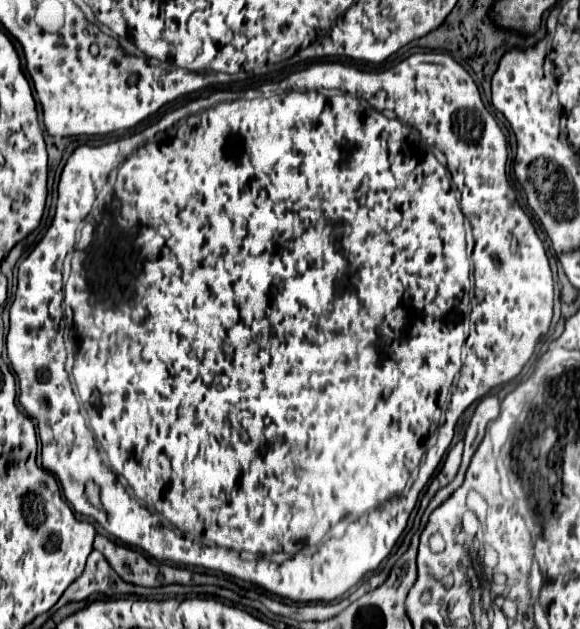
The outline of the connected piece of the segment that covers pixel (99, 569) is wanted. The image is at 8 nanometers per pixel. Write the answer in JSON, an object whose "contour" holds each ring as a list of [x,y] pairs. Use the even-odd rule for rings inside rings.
{"contour":[[[93,550],[87,558],[87,566],[83,574],[59,598],[59,606],[65,606],[67,602],[87,600],[91,594],[115,596],[115,594],[139,594],[139,592],[141,592],[139,586],[133,586],[121,580],[117,572],[109,566],[105,556]]]}

